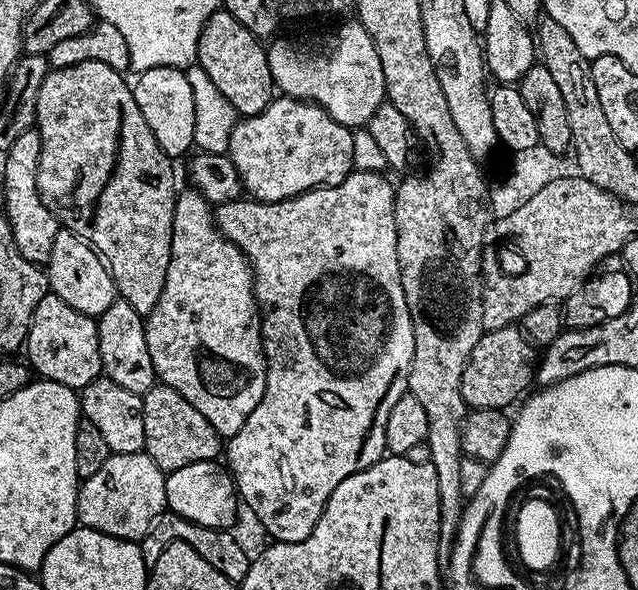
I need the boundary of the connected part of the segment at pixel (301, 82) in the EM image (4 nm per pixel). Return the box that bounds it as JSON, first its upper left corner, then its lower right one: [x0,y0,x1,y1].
[266,21,385,129]

